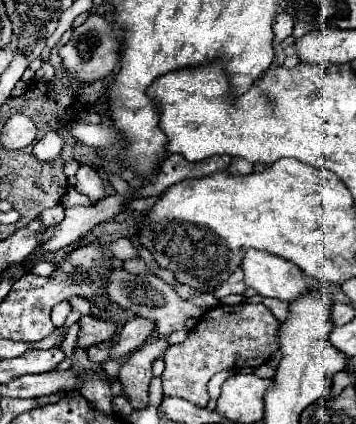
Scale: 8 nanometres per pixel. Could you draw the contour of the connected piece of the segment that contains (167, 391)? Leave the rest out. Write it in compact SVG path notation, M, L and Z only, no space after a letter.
M244 302L236 306L220 304L208 310L182 344L166 350L166 370L160 376L164 384L164 396L178 396L196 406L206 406L210 400L206 386L216 372L258 368L272 356L272 352L278 350L278 326L278 320L263 303Z

